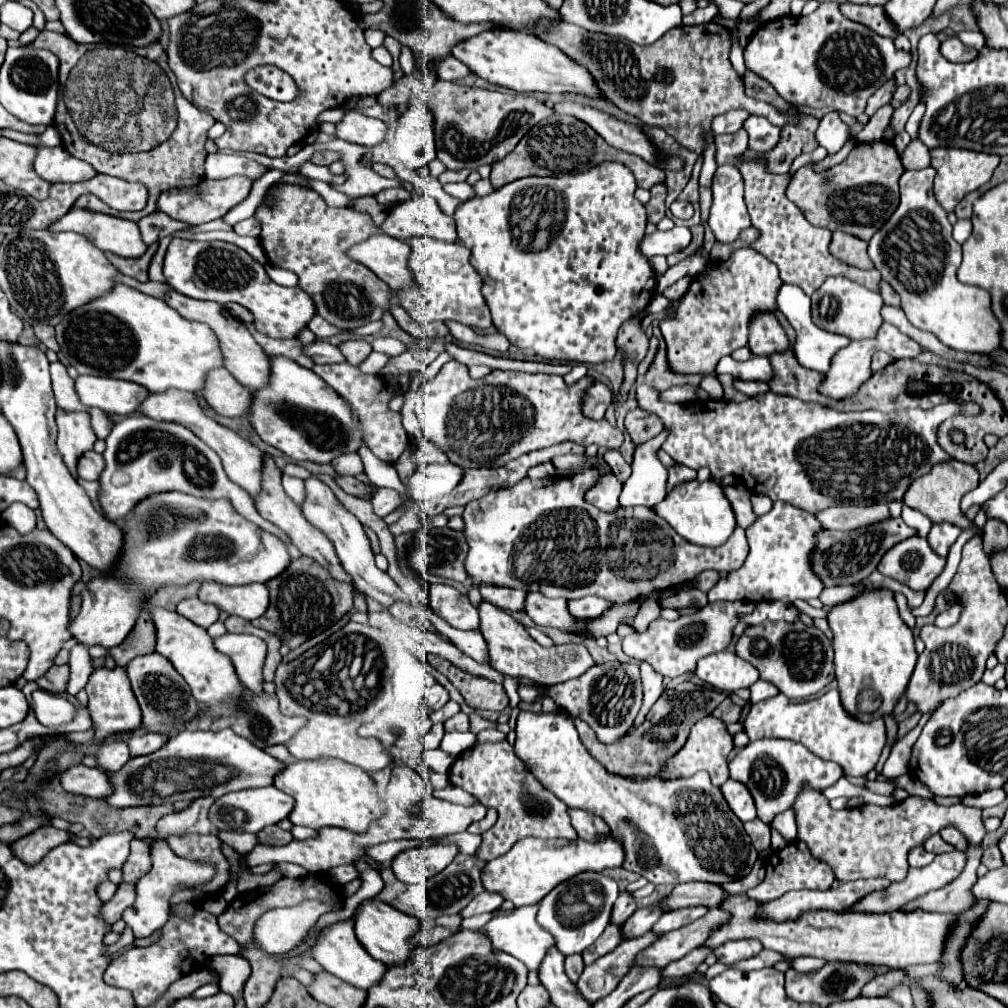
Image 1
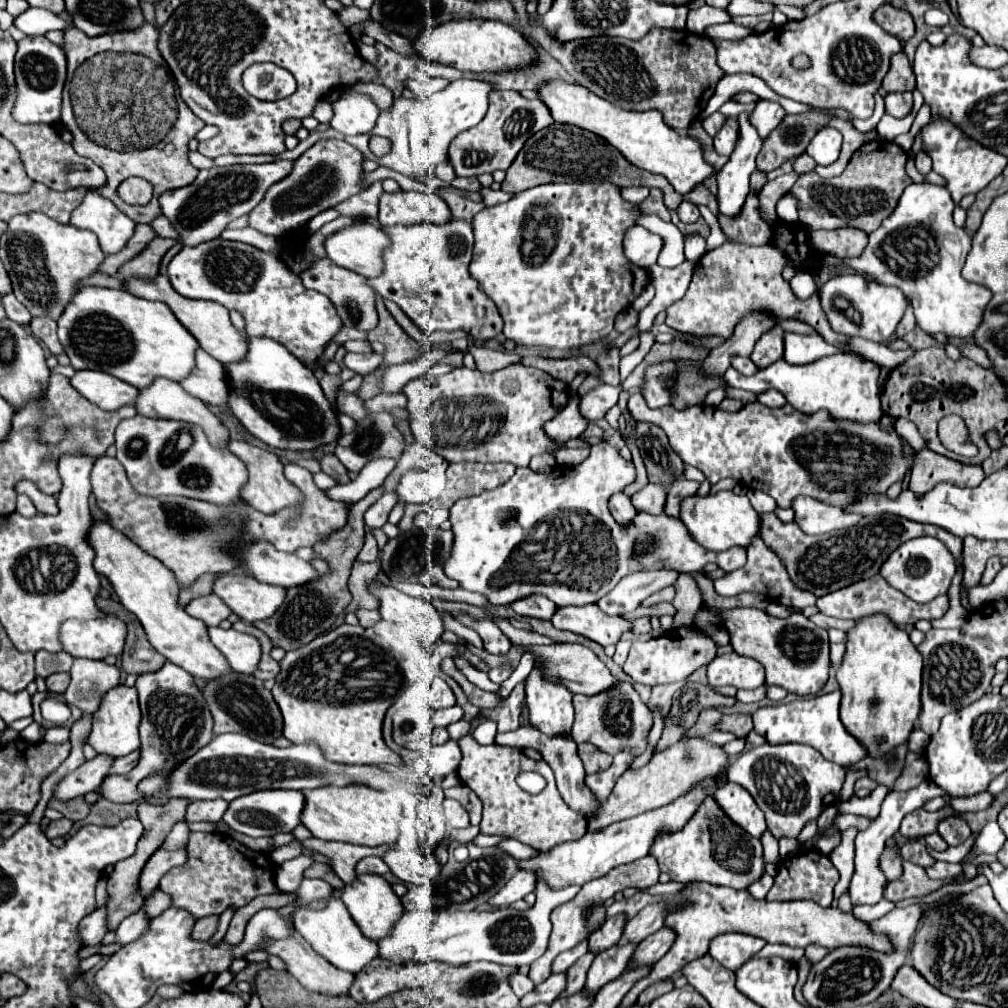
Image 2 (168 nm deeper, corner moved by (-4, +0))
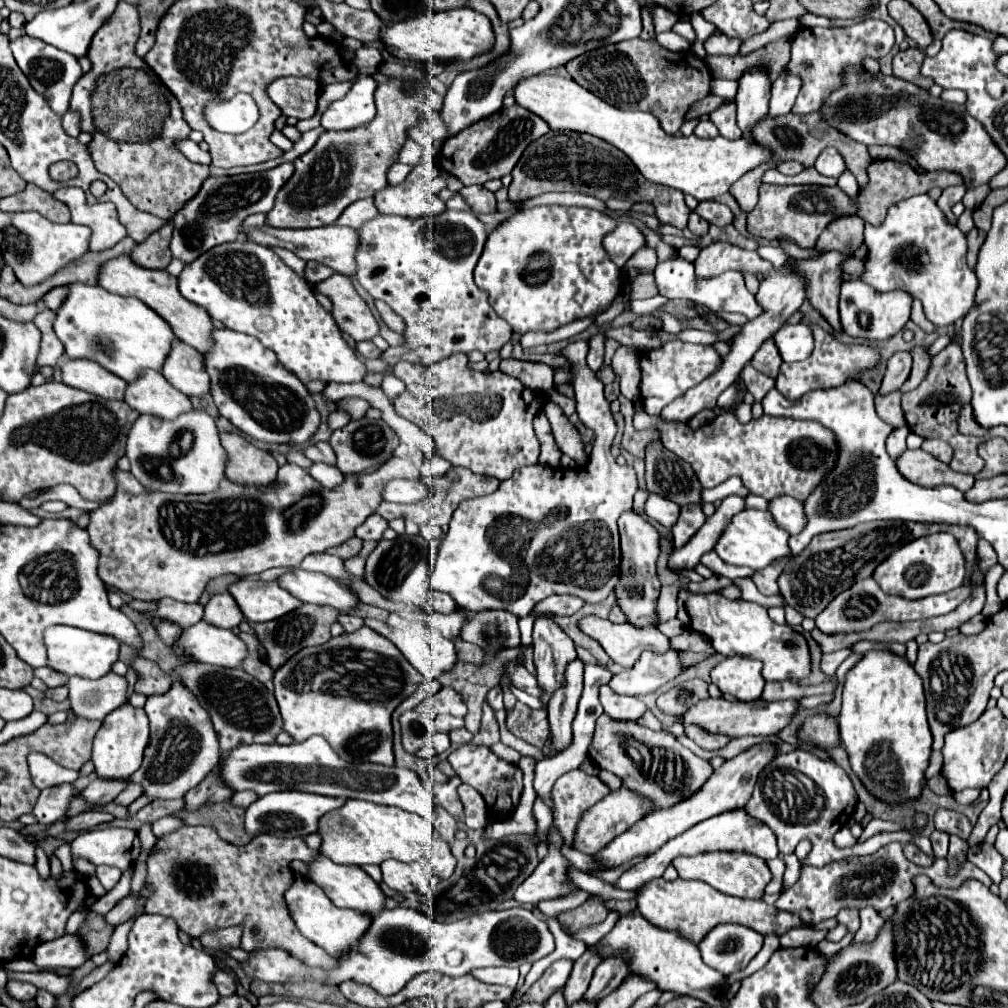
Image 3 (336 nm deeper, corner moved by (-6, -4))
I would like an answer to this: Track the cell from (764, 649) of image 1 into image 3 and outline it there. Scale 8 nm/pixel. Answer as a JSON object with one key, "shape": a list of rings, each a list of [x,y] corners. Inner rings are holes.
{"shape":[[[681,590],[677,618],[685,624],[685,628],[693,628],[695,632],[707,636],[719,654],[737,654],[761,660],[765,682],[801,682],[811,674],[811,654],[805,636],[787,624],[775,624],[769,618],[767,608],[755,602],[727,600],[715,592],[689,594],[687,590]]]}

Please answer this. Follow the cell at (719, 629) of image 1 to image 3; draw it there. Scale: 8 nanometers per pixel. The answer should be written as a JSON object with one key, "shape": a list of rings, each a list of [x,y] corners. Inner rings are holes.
{"shape":[[[645,650],[631,670],[623,670],[611,678],[609,686],[619,694],[649,694],[675,680],[685,672],[679,652],[667,650],[667,654],[655,654]]]}

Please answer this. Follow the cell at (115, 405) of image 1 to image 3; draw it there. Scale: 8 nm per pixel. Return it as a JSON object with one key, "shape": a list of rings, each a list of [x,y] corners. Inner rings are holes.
{"shape":[[[61,360],[61,370],[63,370],[63,382],[71,388],[79,388],[107,400],[123,400],[127,382],[107,372],[97,362]]]}

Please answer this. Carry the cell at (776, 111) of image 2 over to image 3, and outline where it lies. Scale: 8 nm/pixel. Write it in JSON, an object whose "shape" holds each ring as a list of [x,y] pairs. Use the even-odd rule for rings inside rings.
{"shape":[[[781,72],[781,76],[773,82],[773,88],[771,88],[771,100],[769,100],[771,118],[791,112],[795,98],[799,94],[799,86],[801,86],[801,80],[797,76]]]}

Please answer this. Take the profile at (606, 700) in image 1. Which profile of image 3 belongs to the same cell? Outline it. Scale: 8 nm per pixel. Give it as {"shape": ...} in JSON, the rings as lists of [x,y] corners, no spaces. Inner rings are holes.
{"shape":[[[601,714],[599,722],[595,724],[589,758],[601,770],[621,776],[627,788],[653,800],[655,808],[667,808],[681,802],[683,798],[689,798],[713,772],[707,760],[695,756],[673,734],[663,730],[653,732],[651,728],[631,720],[613,720],[607,714]],[[633,750],[637,754],[633,754]]]}

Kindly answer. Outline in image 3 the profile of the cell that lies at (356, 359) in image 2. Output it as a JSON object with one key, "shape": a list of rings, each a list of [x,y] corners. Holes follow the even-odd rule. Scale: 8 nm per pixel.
{"shape":[[[445,210],[431,218],[383,216],[365,222],[359,230],[357,282],[377,300],[385,300],[407,324],[405,346],[387,348],[381,360],[389,366],[399,360],[433,366],[453,352],[501,350],[511,338],[511,326],[495,314],[487,294],[475,286],[473,268],[487,240],[485,226],[473,212]]]}

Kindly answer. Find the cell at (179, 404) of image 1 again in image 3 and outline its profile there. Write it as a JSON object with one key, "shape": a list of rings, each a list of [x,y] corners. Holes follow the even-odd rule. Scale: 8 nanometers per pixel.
{"shape":[[[155,370],[143,372],[137,382],[127,386],[125,402],[139,414],[151,414],[163,420],[175,420],[193,408],[189,396],[173,388],[165,376]]]}

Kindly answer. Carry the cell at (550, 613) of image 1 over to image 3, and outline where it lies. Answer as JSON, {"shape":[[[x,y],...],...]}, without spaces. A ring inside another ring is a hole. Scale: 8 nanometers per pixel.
{"shape":[[[585,616],[579,620],[579,630],[597,640],[605,652],[623,668],[631,668],[643,650],[665,652],[669,650],[669,638],[655,626],[631,626],[615,624],[609,618]]]}

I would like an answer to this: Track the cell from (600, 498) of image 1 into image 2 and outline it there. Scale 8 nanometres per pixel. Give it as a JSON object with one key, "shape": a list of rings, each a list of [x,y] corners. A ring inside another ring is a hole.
{"shape":[[[621,492],[621,494],[615,494],[611,500],[609,500],[609,508],[611,508],[611,514],[615,518],[617,524],[621,526],[631,526],[633,524],[633,518],[637,516],[637,510],[633,508],[631,500]]]}

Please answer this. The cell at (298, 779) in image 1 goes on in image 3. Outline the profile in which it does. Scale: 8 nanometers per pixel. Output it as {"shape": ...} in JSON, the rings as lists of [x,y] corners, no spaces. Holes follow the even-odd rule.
{"shape":[[[347,800],[339,810],[331,810],[331,814],[319,818],[317,832],[321,834],[319,854],[347,866],[381,864],[387,858],[413,862],[427,854],[429,844],[429,824],[421,816],[365,800]]]}

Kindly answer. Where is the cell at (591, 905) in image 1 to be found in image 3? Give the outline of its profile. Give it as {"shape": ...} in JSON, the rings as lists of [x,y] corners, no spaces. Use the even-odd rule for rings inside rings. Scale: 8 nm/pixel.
{"shape":[[[557,960],[553,962],[545,974],[527,990],[527,994],[521,998],[521,1002],[545,1002],[555,990],[563,988],[567,978],[571,976],[571,960]]]}

